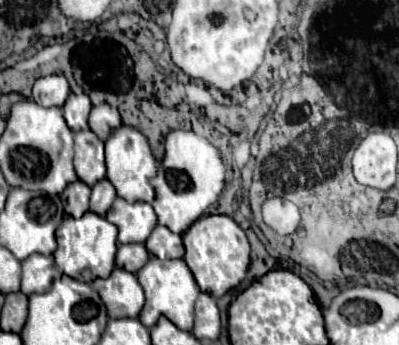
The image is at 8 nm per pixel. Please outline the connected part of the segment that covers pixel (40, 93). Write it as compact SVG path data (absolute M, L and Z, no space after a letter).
M63 74L43 76L33 86L33 100L45 108L51 108L51 106L61 108L67 96L69 96L69 84Z

